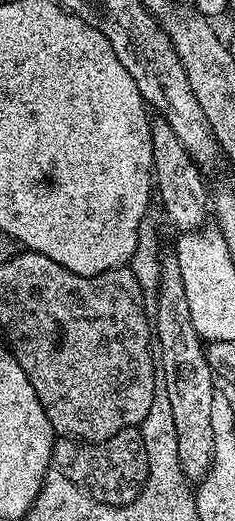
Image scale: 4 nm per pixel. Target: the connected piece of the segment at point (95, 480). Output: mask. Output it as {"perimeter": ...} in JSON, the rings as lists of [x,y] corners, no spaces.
{"perimeter":[[[140,428],[124,429],[111,439],[80,441],[58,436],[53,443],[52,468],[62,473],[75,487],[103,504],[127,505],[143,491],[149,478],[149,446]]]}

